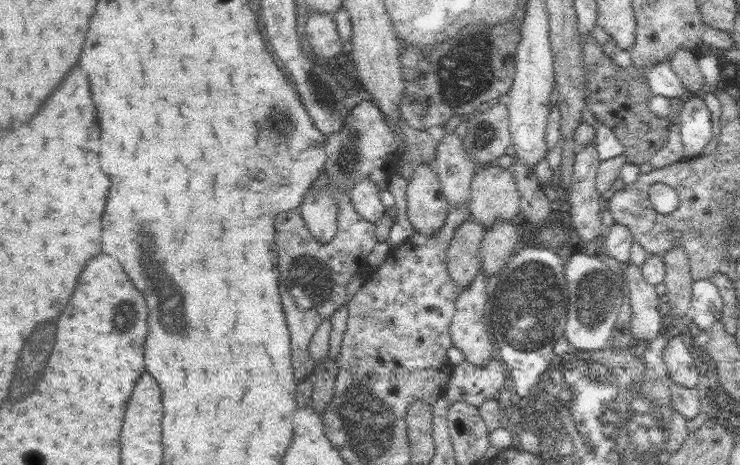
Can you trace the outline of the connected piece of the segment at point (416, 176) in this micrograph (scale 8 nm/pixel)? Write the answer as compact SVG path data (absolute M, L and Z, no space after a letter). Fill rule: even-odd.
M417 166L407 184L407 218L415 232L423 236L437 234L445 224L447 200L443 198L441 184L433 166Z

